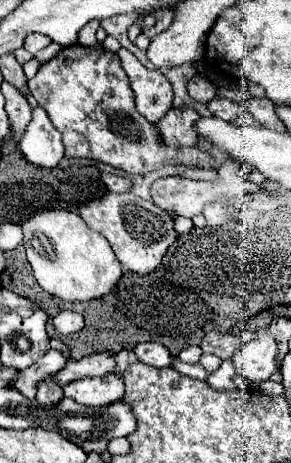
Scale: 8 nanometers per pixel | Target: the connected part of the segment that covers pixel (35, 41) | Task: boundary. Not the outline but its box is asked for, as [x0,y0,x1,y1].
[23,34,51,54]

